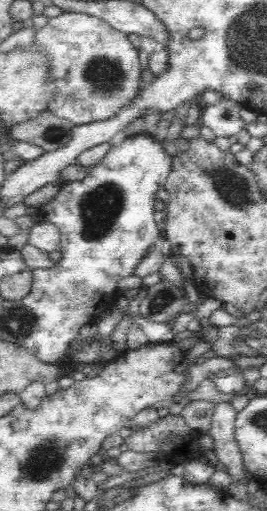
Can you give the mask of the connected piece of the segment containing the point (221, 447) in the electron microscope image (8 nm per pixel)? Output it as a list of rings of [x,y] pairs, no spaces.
[[[221,401],[214,404],[212,413],[208,434],[214,441],[214,453],[218,461],[221,461],[225,466],[225,473],[228,473],[232,482],[240,479],[247,486],[247,478],[243,474],[243,458],[234,432],[238,412],[231,406],[231,401]]]

